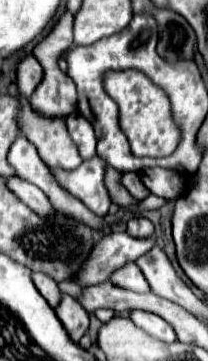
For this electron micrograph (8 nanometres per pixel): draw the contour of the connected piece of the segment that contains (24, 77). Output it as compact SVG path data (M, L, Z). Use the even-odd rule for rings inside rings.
M33 55L25 57L19 63L19 69L17 69L17 83L19 83L21 95L31 97L41 81L43 81L43 67L41 67L41 63Z

